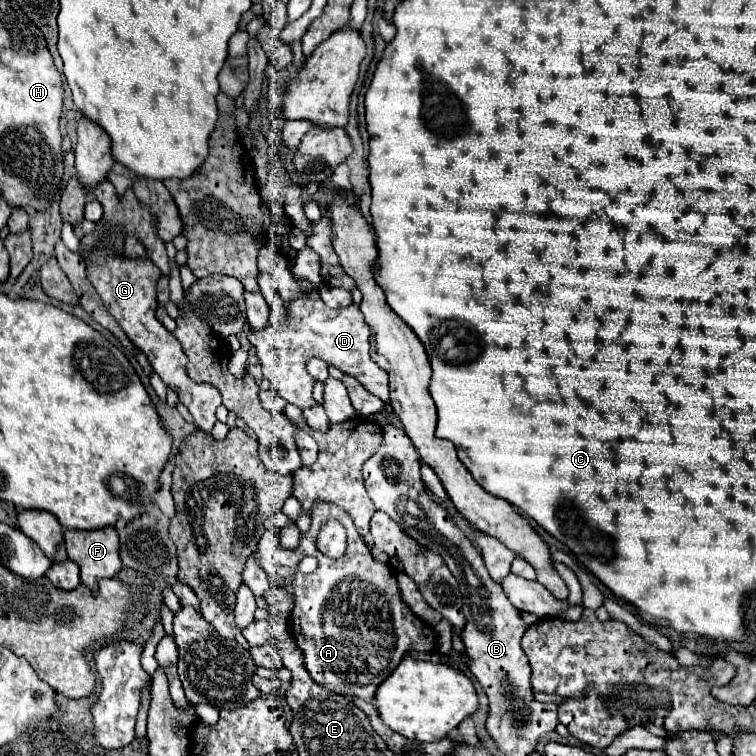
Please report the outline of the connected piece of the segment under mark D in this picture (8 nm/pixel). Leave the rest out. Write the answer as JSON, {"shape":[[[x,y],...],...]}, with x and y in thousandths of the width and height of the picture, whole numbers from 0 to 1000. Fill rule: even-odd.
{"shape":[[[402,386],[397,397],[392,397],[384,405],[381,413],[381,429],[368,434],[352,434],[347,439],[328,442],[331,455],[339,460],[341,474],[349,484],[349,497],[360,505],[368,524],[373,524],[378,532],[397,537],[397,540],[413,540],[419,536],[414,528],[413,517],[417,503],[405,491],[405,476],[410,471],[426,474],[429,479],[444,484],[447,489],[455,489],[458,495],[468,497],[489,521],[500,524],[505,532],[513,532],[513,500],[511,489],[505,489],[487,468],[487,447],[489,434],[484,431],[479,413],[471,402],[455,407],[455,410],[439,410],[434,407],[421,386]]]}

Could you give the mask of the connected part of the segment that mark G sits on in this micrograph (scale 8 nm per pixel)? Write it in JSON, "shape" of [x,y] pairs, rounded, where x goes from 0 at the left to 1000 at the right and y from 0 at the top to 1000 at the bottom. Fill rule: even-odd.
{"shape":[[[130,328],[119,336],[114,344],[116,352],[116,370],[124,376],[127,386],[132,389],[135,399],[140,402],[143,413],[153,421],[159,434],[167,439],[167,444],[175,450],[177,458],[183,458],[198,476],[201,487],[212,495],[212,500],[220,505],[220,511],[230,513],[235,519],[238,532],[251,542],[257,550],[257,561],[262,569],[278,574],[278,569],[287,558],[286,542],[294,534],[291,519],[280,508],[262,508],[257,505],[246,492],[246,468],[238,458],[238,452],[230,447],[228,439],[222,439],[209,423],[206,423],[206,370],[212,365],[212,357],[198,344],[175,344],[164,339],[146,339],[143,328]]]}

